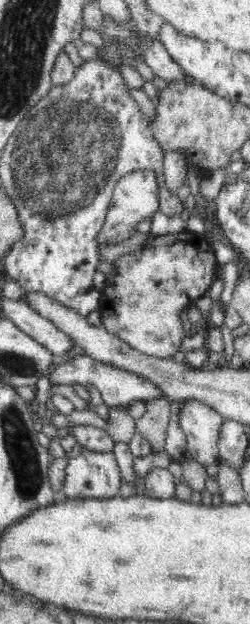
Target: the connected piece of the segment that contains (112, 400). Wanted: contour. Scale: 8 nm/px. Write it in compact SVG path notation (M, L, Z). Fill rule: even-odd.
M71 354L62 360L56 369L50 374L50 385L58 386L61 384L66 385L92 385L100 391L105 406L110 409L112 407L129 406L132 403L141 402L144 406L156 399L162 399L164 395L163 390L156 387L152 382L149 382L142 376L124 371L117 367L110 367L100 361L96 361L88 354Z

